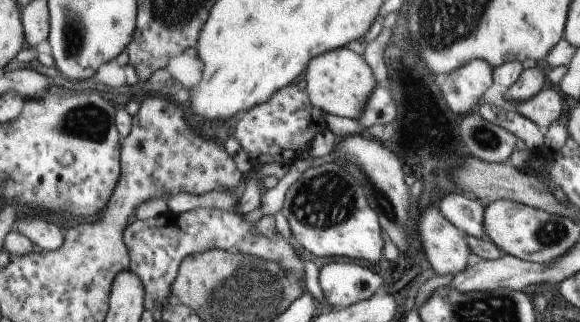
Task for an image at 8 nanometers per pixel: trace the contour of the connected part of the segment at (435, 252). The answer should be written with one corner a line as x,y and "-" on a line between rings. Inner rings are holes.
431,204
420,214
418,232
426,258
432,264
436,276
463,272
468,258
473,254
462,234

